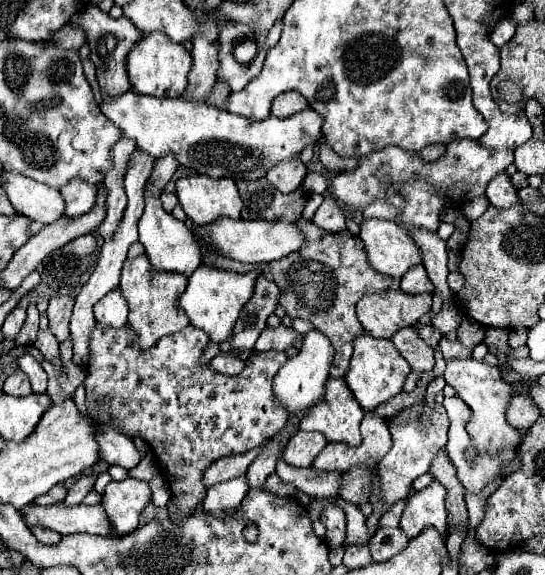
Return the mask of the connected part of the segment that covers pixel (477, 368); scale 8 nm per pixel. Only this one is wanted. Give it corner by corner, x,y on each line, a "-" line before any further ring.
450,359
446,361
446,373
444,379
448,385
452,385
462,401
472,411
472,417
466,425
468,435
472,439
472,451
482,453
486,451
488,455
498,455
506,447
518,447
520,443
520,431
510,427
506,421
506,407
510,405
512,399
512,387
506,383
500,375
498,367
490,367
484,361
476,359

